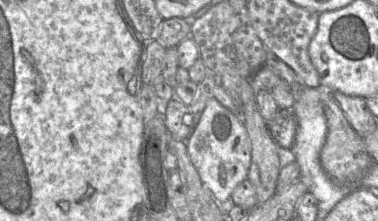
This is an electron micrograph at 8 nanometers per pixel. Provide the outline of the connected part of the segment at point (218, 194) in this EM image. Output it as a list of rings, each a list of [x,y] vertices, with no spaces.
[[[210,98],[186,144],[191,161],[212,196],[219,203],[230,201],[237,185],[247,179],[251,164],[251,141],[240,116]]]

